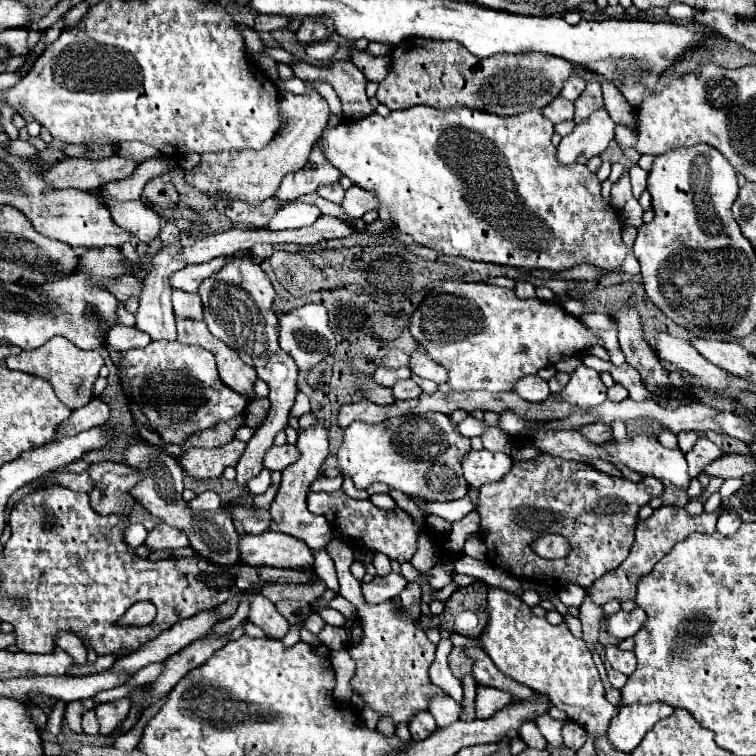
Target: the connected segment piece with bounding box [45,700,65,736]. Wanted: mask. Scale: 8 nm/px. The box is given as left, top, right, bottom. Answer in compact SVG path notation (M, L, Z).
M57 700L57 702L53 704L53 710L51 710L49 720L47 720L47 726L45 726L47 732L51 732L51 734L55 734L55 736L59 734L61 724L63 724L63 712L65 712L65 704Z

